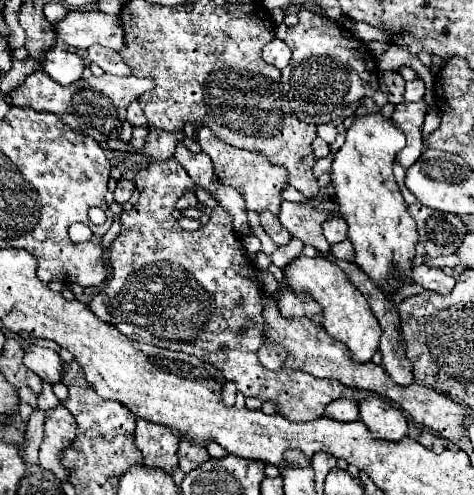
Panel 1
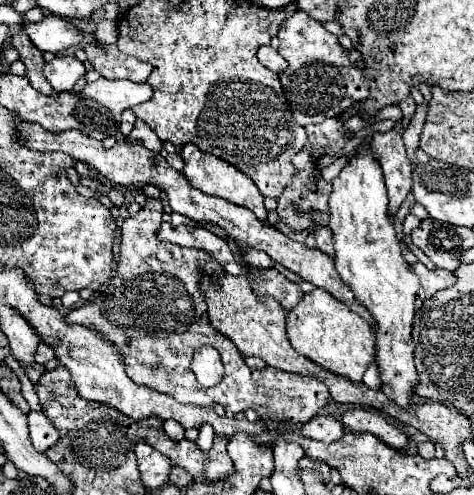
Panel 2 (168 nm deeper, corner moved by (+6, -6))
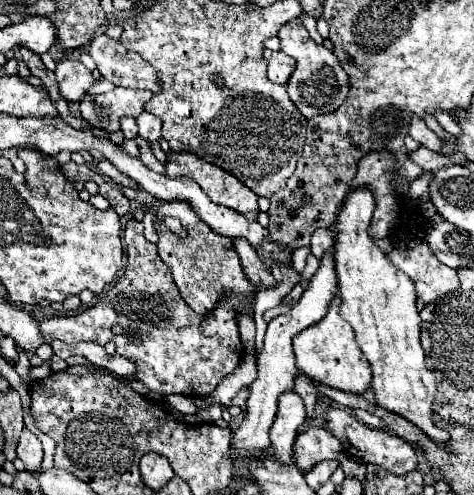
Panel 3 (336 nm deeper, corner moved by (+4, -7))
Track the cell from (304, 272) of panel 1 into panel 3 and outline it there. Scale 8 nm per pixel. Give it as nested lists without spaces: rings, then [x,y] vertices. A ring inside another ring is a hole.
[[[335,296],[331,300],[327,314],[317,324],[309,326],[293,338],[293,350],[297,356],[297,368],[313,380],[355,394],[363,394],[371,384],[371,366],[363,358],[363,352],[355,342],[351,324],[341,318],[341,296]]]

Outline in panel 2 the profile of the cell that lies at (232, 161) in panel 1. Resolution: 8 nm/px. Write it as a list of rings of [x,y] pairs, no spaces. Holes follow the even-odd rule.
[[[193,143],[185,145],[185,147],[181,149],[179,157],[185,161],[183,175],[189,179],[189,183],[191,183],[195,189],[199,189],[199,191],[203,191],[203,193],[207,193],[207,195],[215,195],[215,197],[227,199],[227,201],[231,201],[231,203],[235,203],[235,205],[247,207],[247,209],[251,209],[251,211],[255,213],[255,217],[257,217],[259,221],[265,221],[265,219],[267,219],[267,209],[265,209],[265,205],[263,205],[263,195],[259,193],[259,189],[255,187],[255,183],[253,183],[247,175],[243,175],[237,167],[233,167],[233,165],[229,165],[229,163],[225,163],[225,161],[213,157],[213,155],[207,155],[207,153],[199,151]]]

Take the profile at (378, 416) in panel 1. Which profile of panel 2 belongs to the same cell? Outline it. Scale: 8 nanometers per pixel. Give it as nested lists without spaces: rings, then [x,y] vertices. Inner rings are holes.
[[[355,407],[351,411],[345,411],[341,417],[341,423],[343,423],[345,433],[371,433],[377,439],[381,439],[385,445],[397,451],[403,451],[409,445],[407,435],[399,431],[399,427],[391,425],[381,415],[365,407]]]

